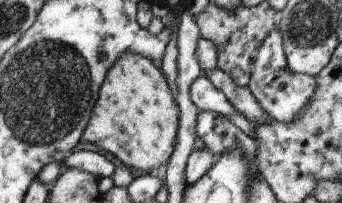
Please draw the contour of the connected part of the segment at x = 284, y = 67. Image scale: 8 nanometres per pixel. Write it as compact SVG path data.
M278 24L266 36L255 54L247 87L250 94L256 98L262 110L278 122L296 122L316 92L316 77L290 71Z

